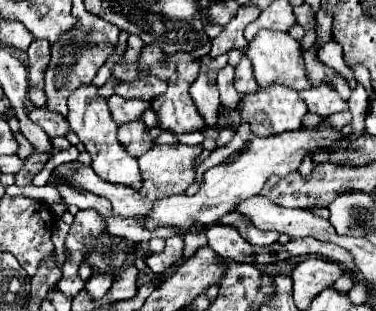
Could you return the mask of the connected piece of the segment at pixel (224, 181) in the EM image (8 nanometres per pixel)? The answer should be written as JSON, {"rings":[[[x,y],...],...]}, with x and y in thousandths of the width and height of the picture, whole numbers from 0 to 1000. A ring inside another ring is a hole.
{"rings":[[[856,395],[840,415],[793,415],[793,421],[771,421],[771,428],[750,428],[734,441],[670,441],[660,453],[660,473],[638,492],[638,505],[622,524],[606,531],[574,531],[564,543],[548,550],[548,582],[532,601],[532,614],[521,627],[452,627],[436,640],[420,640],[404,653],[399,685],[388,685],[378,698],[378,730],[394,743],[426,736],[426,730],[457,730],[468,736],[479,756],[516,743],[527,730],[548,730],[574,717],[585,698],[596,698],[601,685],[612,685],[628,659],[628,646],[649,640],[649,633],[670,633],[686,627],[702,601],[702,588],[734,563],[734,569],[761,569],[766,556],[787,550],[793,531],[803,524],[803,505],[814,492],[835,492],[840,479],[878,479],[888,473],[888,460],[910,447],[910,434],[899,421],[888,421],[878,402]]]}

